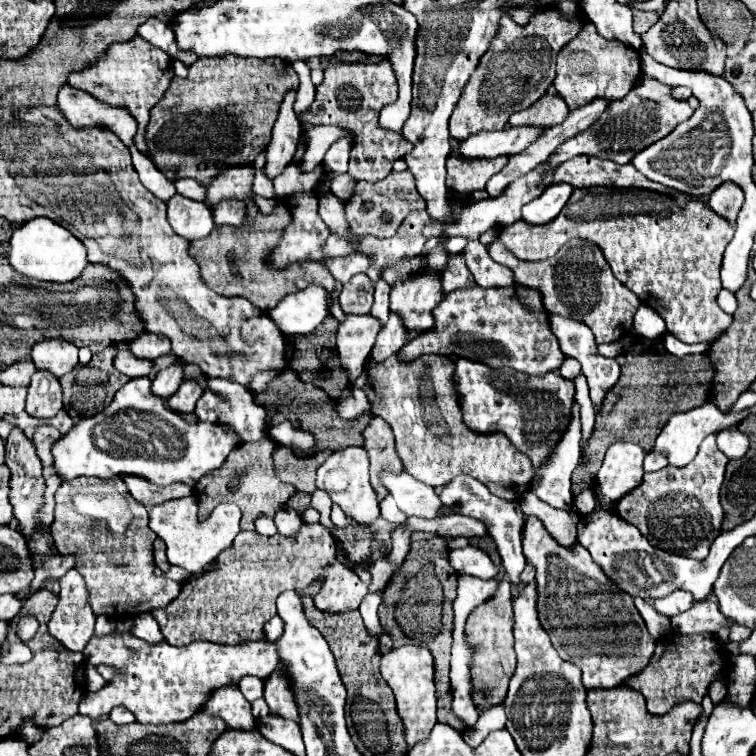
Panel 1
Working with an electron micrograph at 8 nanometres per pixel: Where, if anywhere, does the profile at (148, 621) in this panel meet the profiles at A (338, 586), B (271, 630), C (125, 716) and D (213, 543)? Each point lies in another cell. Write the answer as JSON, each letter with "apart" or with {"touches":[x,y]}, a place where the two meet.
{"A":{"touches":[158,625]},"B":"apart","C":"apart","D":"apart"}

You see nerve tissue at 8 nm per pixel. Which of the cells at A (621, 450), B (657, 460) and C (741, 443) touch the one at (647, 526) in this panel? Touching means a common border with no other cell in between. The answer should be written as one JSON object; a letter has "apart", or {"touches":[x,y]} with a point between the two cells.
{"A":{"touches":[627,491]},"B":{"touches":[655,470]},"C":{"touches":[720,449]}}

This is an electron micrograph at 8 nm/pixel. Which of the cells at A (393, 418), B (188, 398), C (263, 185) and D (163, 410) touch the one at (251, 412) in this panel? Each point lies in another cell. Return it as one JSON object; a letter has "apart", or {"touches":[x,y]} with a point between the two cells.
{"A":"apart","B":{"touches":[197,400]},"C":"apart","D":{"touches":[225,426]}}

